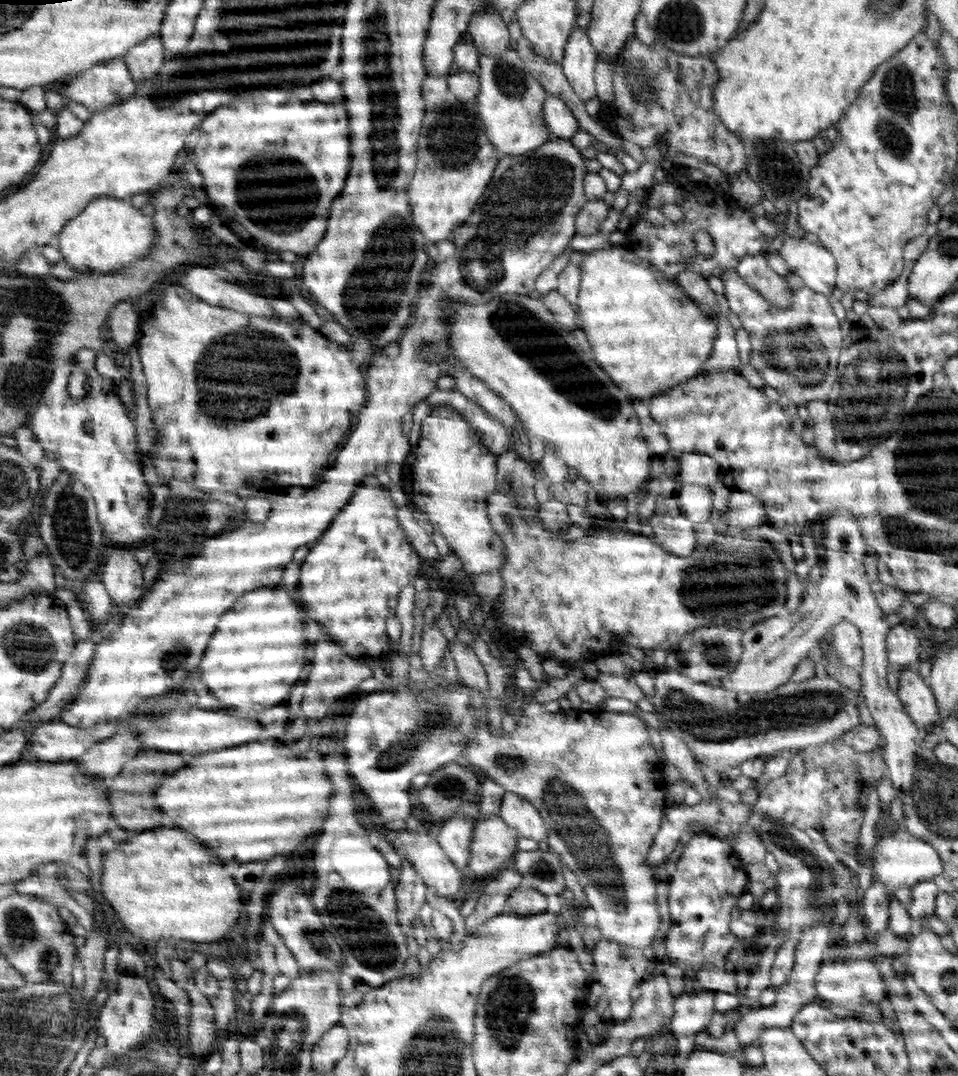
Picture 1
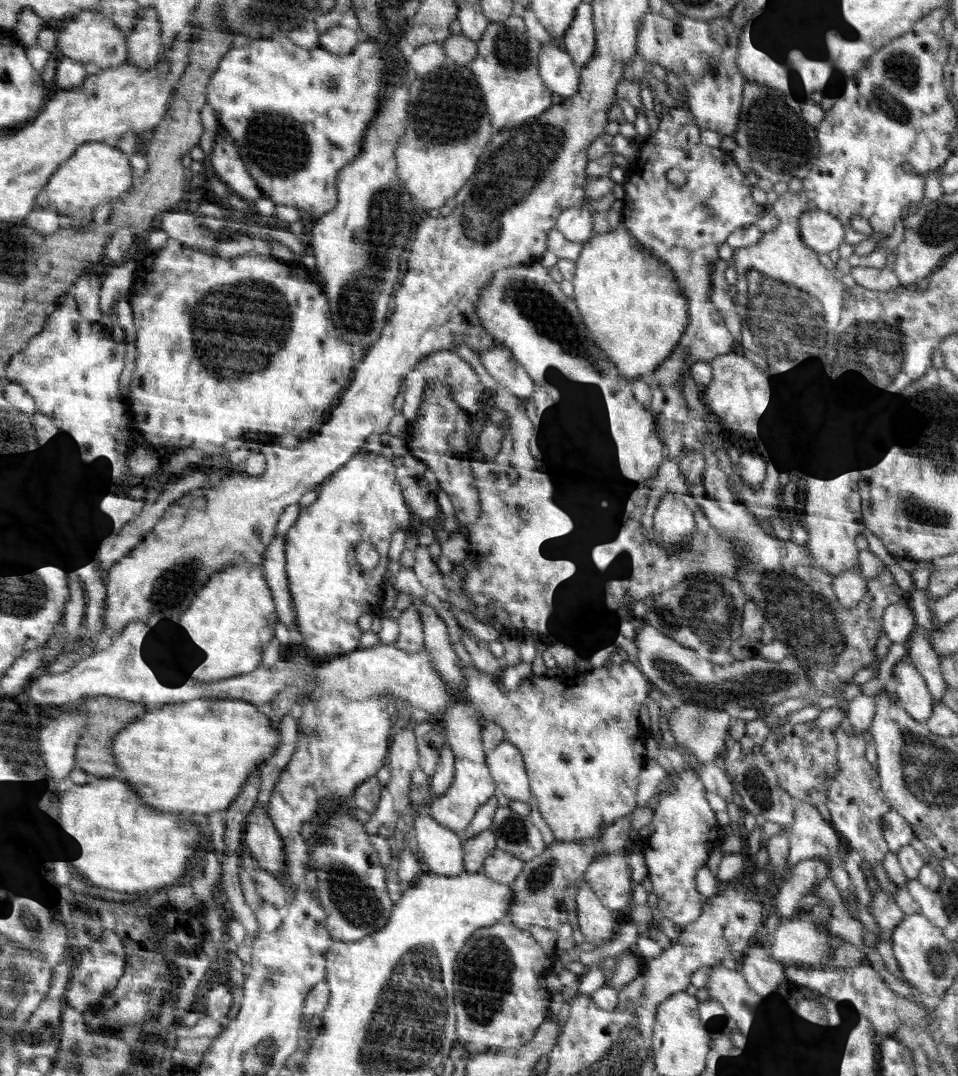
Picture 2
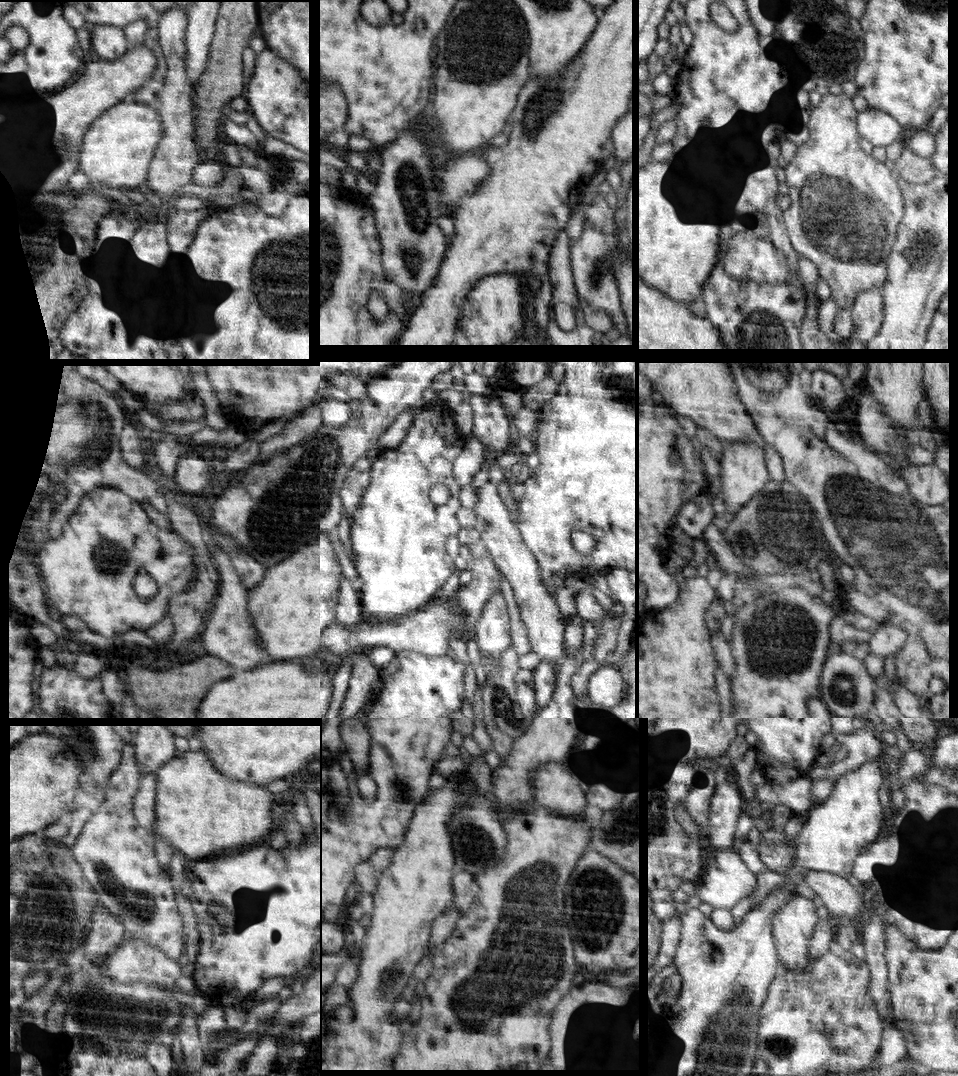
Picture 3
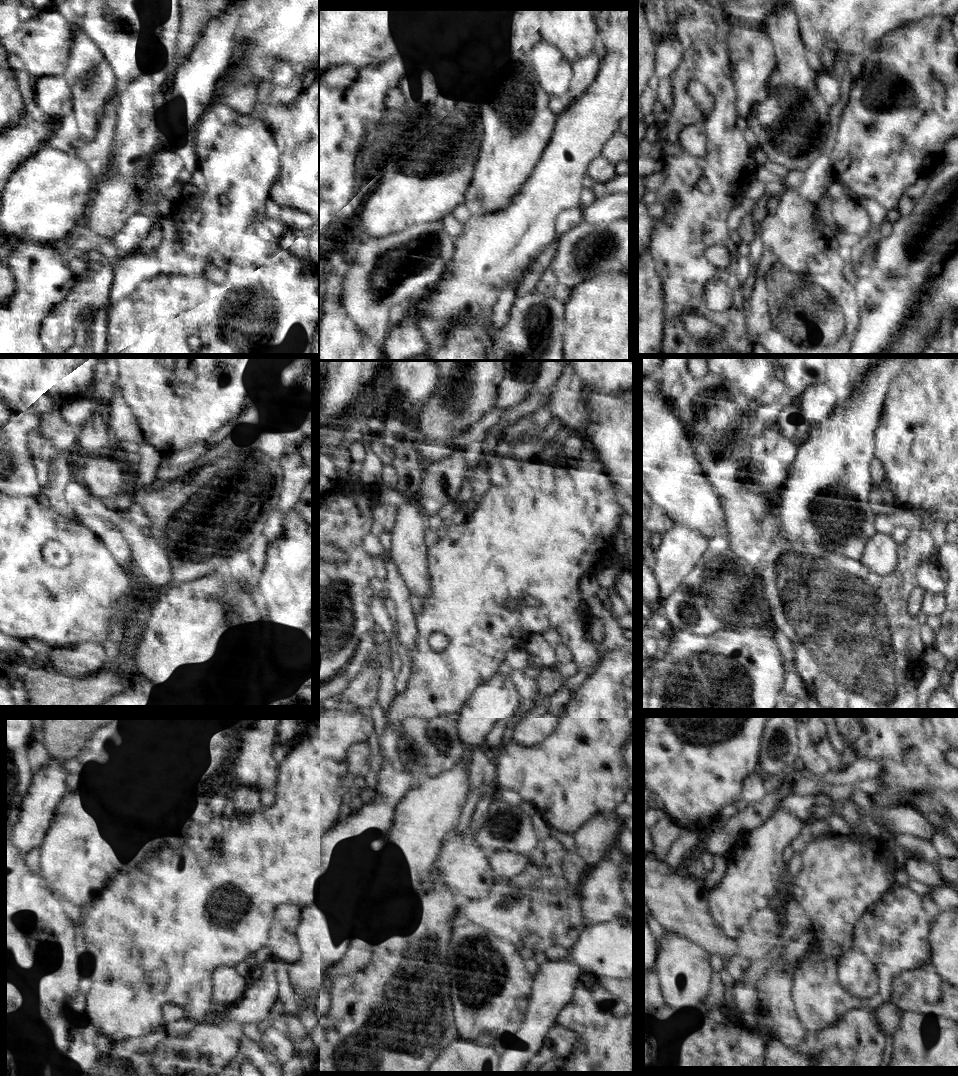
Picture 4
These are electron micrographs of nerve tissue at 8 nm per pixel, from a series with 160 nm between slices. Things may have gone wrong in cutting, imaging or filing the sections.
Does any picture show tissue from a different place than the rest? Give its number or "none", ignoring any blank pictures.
none

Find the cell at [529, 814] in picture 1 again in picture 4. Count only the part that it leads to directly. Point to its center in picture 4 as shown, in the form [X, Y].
[533, 730]

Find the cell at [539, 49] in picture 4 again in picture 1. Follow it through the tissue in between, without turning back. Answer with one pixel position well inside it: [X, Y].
[560, 117]

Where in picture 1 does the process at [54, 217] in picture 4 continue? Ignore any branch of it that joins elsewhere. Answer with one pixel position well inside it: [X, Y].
[110, 235]

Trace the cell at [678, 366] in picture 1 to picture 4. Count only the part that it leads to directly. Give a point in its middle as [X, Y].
[607, 325]

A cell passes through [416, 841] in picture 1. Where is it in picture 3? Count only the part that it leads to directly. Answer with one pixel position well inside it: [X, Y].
[555, 788]

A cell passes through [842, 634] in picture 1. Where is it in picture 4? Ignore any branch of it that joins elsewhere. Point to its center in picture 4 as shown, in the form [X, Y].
[882, 555]

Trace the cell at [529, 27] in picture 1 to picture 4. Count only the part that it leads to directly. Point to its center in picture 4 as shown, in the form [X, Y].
[564, 18]

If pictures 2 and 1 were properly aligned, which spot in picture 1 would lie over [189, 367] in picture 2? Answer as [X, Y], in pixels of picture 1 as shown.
[194, 418]

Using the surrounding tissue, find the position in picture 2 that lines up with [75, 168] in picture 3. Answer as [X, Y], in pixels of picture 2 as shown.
[27, 205]

